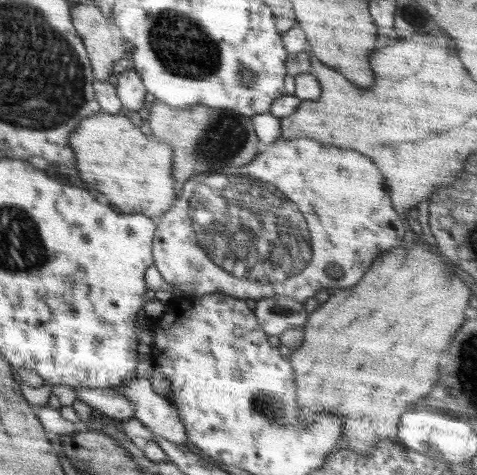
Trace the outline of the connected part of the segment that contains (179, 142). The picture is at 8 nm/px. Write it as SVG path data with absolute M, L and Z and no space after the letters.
M156 101L149 119L145 121L145 130L159 140L170 144L174 150L174 191L178 197L185 182L200 173L220 173L226 167L239 167L254 160L259 153L259 141L251 117L237 111L209 108L195 105L186 109L172 109Z

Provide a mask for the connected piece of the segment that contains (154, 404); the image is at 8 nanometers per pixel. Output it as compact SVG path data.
M146 378L120 384L116 392L134 403L134 417L150 432L172 441L178 448L186 447L186 427L178 415L178 409L167 397L158 395Z

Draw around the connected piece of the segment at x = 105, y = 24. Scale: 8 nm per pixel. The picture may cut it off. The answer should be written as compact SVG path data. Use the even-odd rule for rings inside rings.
M79 3L71 6L76 32L82 37L92 68L95 68L96 81L108 81L113 74L114 64L125 58L126 46L114 36L110 22L100 14L97 5Z

